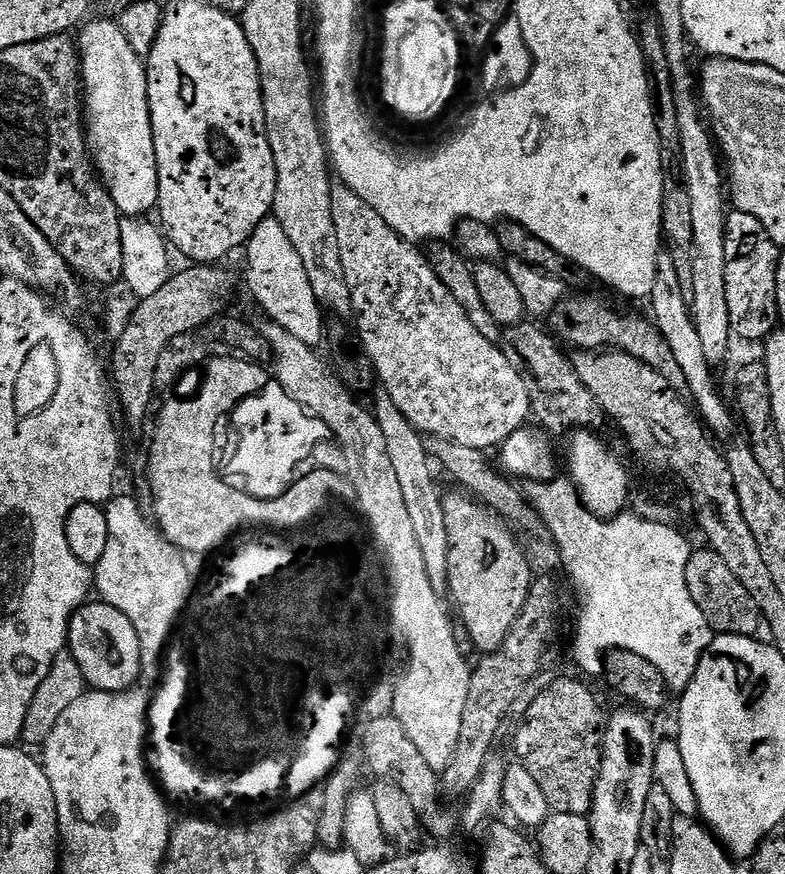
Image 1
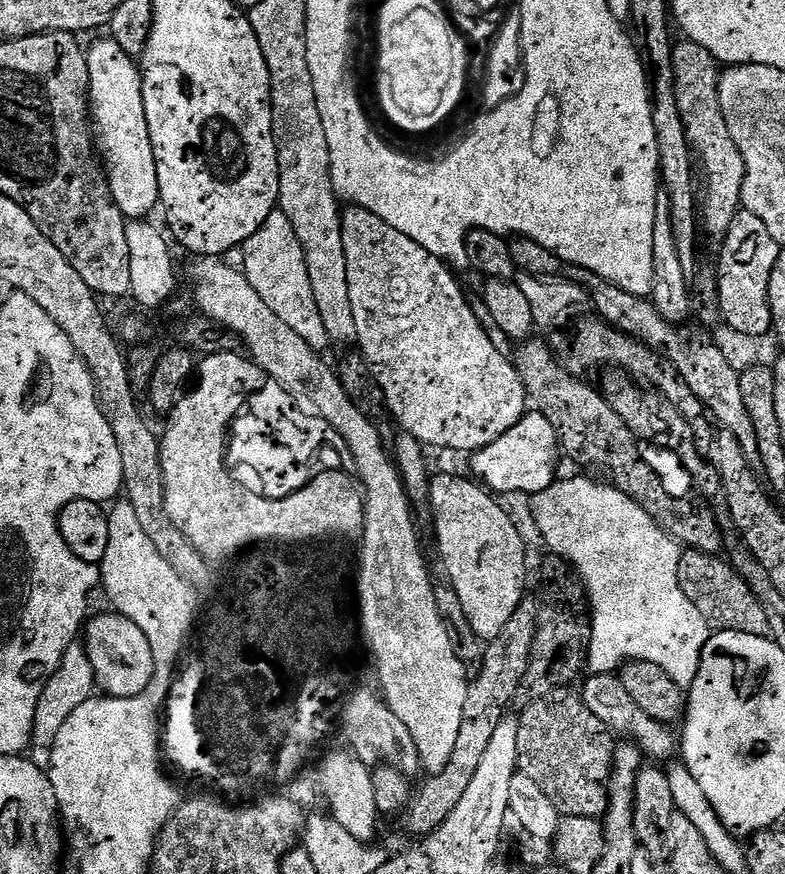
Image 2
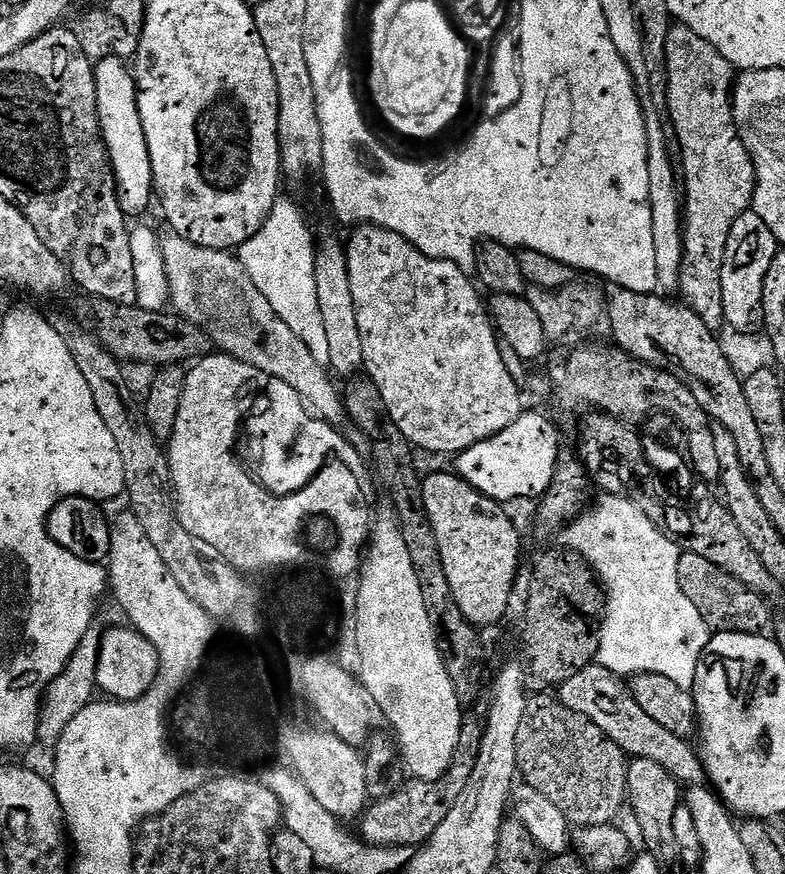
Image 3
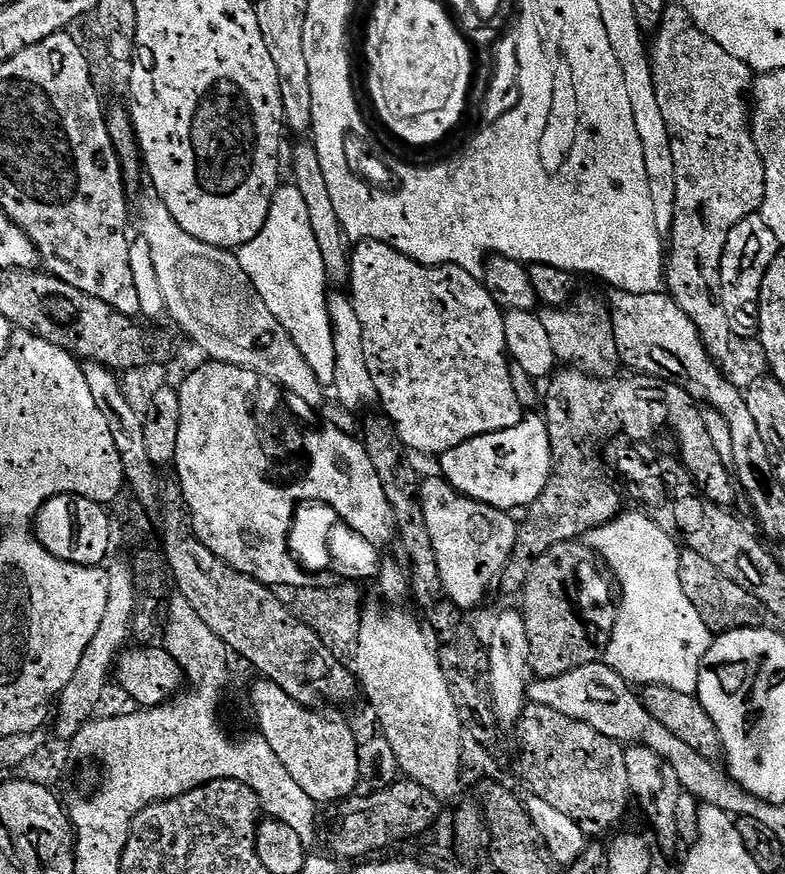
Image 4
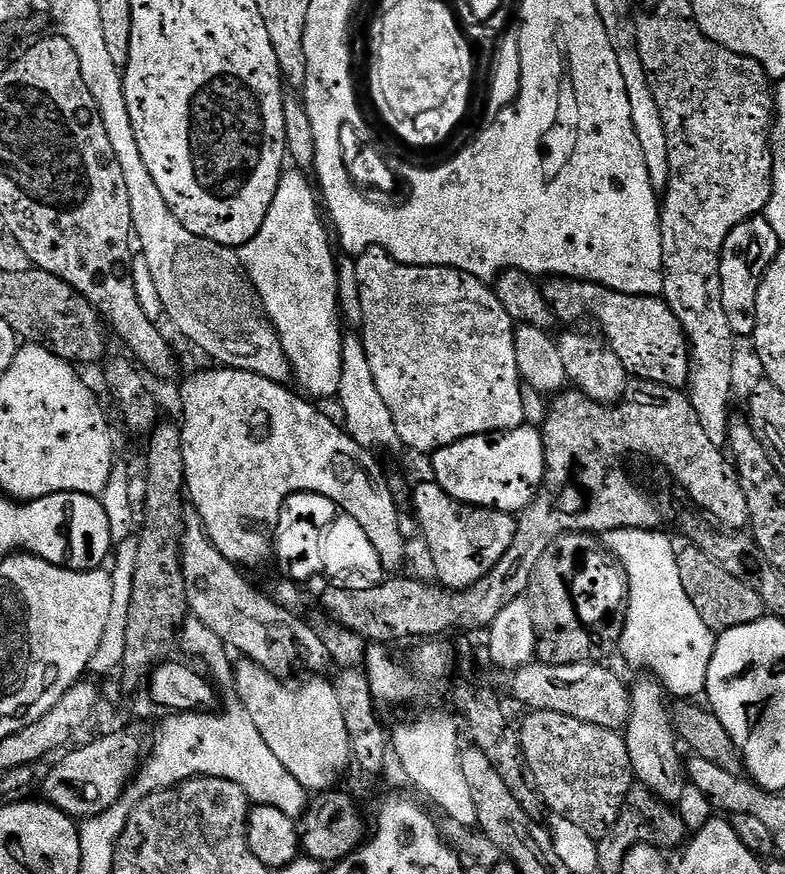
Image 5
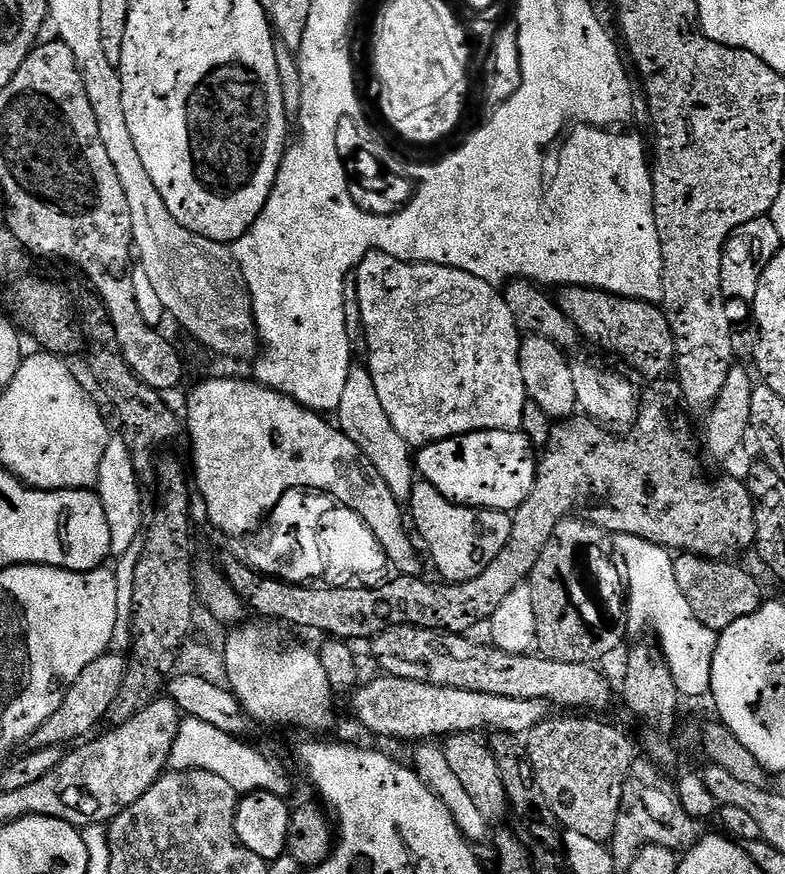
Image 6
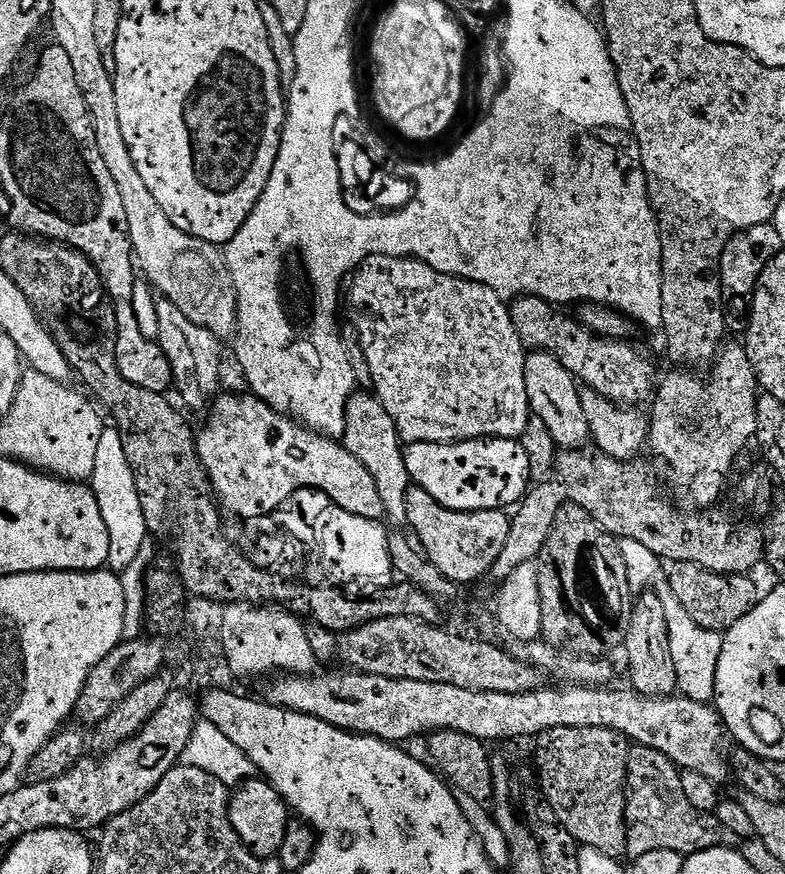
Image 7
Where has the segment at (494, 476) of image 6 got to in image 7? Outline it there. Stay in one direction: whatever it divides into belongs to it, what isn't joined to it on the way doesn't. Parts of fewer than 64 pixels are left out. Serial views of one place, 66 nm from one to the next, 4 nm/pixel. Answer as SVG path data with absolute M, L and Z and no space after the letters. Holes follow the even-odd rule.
M477 438L475 440L457 440L454 444L435 444L434 442L418 442L417 444L407 445L404 449L404 461L406 462L406 470L408 471L408 479L413 485L422 490L426 490L426 494L430 494L430 498L434 498L434 502L438 502L442 506L446 506L450 510L458 510L459 512L481 512L482 510L508 510L513 506L519 505L520 501L528 495L530 485L533 483L530 474L530 458L526 454L526 450L521 446L519 440L497 440L495 438Z

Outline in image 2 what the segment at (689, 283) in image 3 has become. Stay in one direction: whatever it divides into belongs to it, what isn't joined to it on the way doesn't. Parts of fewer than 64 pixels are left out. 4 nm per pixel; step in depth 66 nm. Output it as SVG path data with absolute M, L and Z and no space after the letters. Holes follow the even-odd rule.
M684 38L681 41L681 44L679 41L673 47L672 65L678 114L682 116L688 144L698 153L698 172L702 177L702 191L698 196L698 220L702 225L703 235L713 236L716 242L720 242L730 230L730 222L734 222L736 213L742 208L740 187L744 181L744 163L722 118L718 102L722 68L717 57L693 40Z

